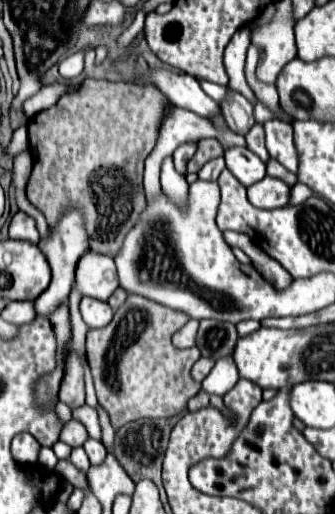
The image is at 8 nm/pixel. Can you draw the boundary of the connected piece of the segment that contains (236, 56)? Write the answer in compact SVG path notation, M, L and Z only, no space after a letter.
M245 26L229 42L229 46L225 50L225 66L227 66L227 74L229 74L229 86L233 90L241 92L243 96L247 96L247 100L251 104L255 104L257 98L253 92L247 92L247 82L245 82L245 56L247 56L249 44L251 44L251 28Z

